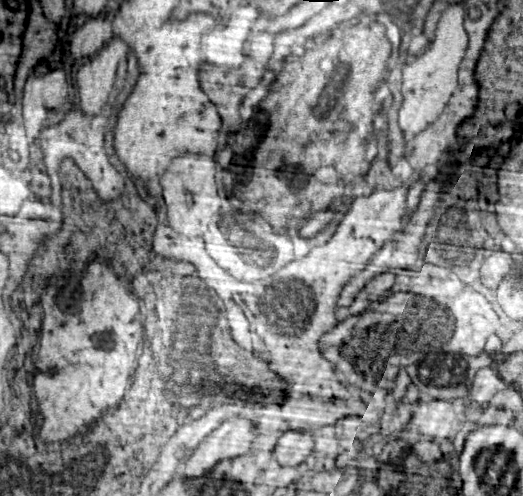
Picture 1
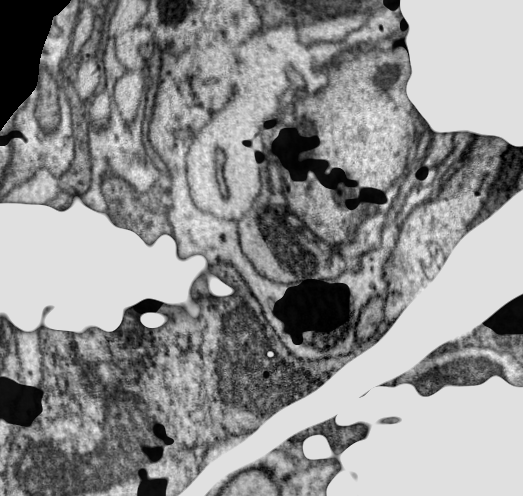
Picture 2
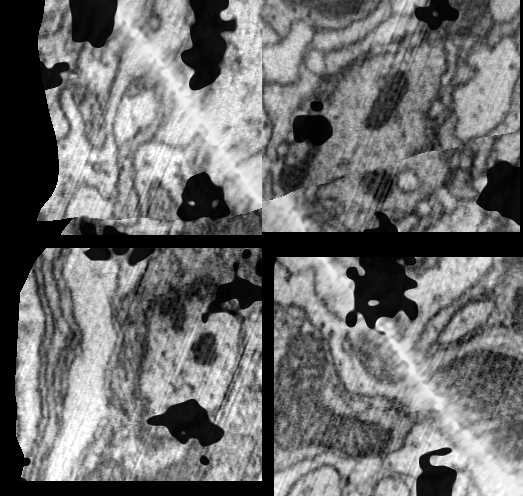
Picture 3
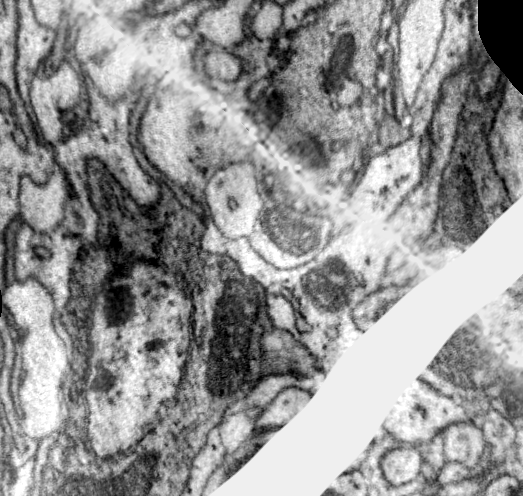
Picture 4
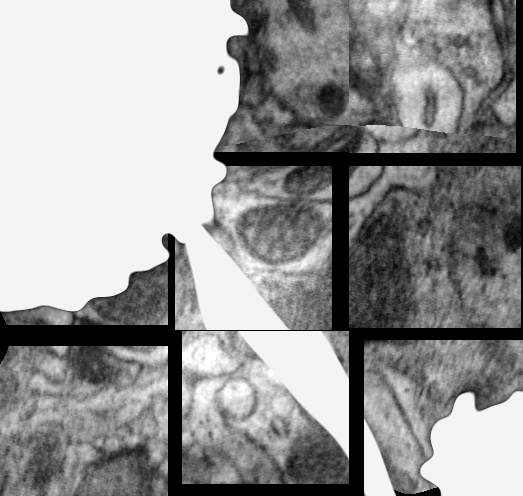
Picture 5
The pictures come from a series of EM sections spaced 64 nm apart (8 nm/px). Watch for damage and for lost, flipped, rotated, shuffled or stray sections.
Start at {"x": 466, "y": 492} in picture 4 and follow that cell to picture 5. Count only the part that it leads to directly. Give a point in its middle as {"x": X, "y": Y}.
{"x": 240, "y": 452}

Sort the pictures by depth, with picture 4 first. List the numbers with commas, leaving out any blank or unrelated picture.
4, 1, 3, 5, 2

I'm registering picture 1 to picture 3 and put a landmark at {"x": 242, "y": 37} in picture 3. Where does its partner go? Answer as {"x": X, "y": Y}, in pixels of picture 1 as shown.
{"x": 164, "y": 31}

